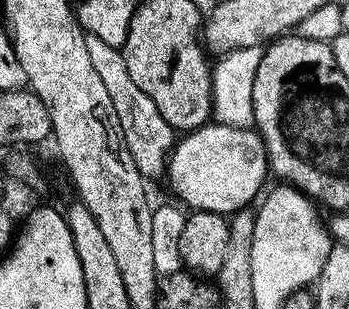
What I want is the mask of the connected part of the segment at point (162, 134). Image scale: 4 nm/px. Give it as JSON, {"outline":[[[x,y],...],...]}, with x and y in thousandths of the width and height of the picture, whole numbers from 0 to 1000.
{"outline":[[[249,110],[244,123],[252,181],[261,184],[264,220],[284,236],[309,311],[321,320],[321,343],[332,359],[332,382],[344,392],[347,437],[355,440],[358,476],[378,502],[390,544],[424,583],[461,573],[473,560],[487,485],[504,456],[504,427],[476,388],[458,375],[447,337],[404,298],[378,262],[367,236],[364,201],[352,188],[347,159],[304,142],[298,129]]]}

